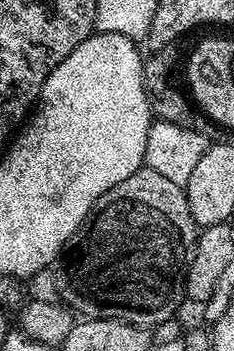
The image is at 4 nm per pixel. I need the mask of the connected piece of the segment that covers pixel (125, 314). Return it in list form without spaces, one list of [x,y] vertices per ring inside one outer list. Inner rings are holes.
[[[141,168],[137,172],[133,172],[133,176],[129,176],[129,180],[121,180],[121,184],[117,184],[117,188],[109,188],[109,192],[105,192],[95,201],[93,208],[77,228],[77,232],[73,232],[73,236],[68,240],[67,245],[63,247],[63,253],[59,255],[57,265],[54,267],[59,297],[76,315],[83,318],[112,318],[113,320],[121,320],[144,328],[154,328],[162,322],[170,322],[176,317],[175,309],[178,308],[179,301],[184,301],[185,298],[187,269],[193,260],[196,237],[197,227],[193,216],[189,212],[186,189],[173,184],[168,177],[161,176],[158,172],[148,168]]]

